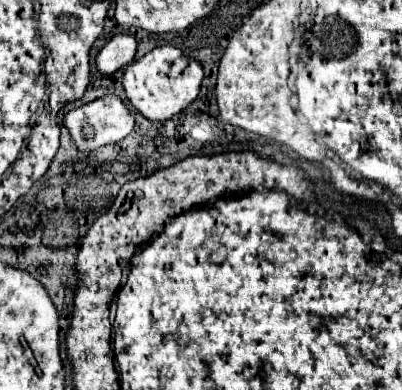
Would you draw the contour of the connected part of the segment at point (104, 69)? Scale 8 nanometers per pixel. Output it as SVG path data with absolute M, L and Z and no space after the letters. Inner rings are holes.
M116 34L106 42L106 46L100 50L96 64L102 74L114 74L116 70L128 66L134 60L136 54L136 38L134 34Z

